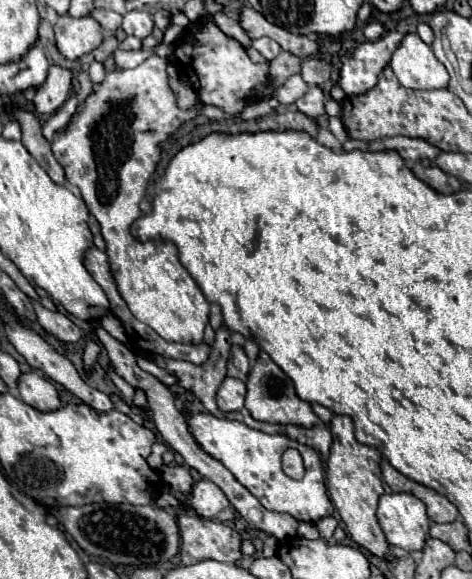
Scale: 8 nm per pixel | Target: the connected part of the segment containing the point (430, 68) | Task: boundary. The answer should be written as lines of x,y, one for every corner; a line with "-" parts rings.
413,32
405,34
399,48
389,62
397,80
405,88
435,90
447,88
449,74
445,66
433,56
433,50

